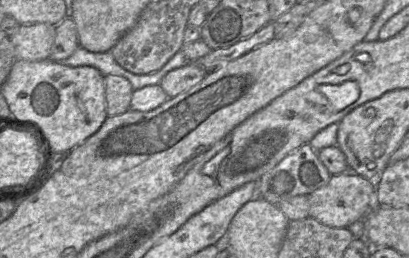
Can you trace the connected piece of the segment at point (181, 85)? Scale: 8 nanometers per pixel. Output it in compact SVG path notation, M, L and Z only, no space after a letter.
M191 61L168 72L159 85L169 98L173 98L199 84L207 73L203 67Z

